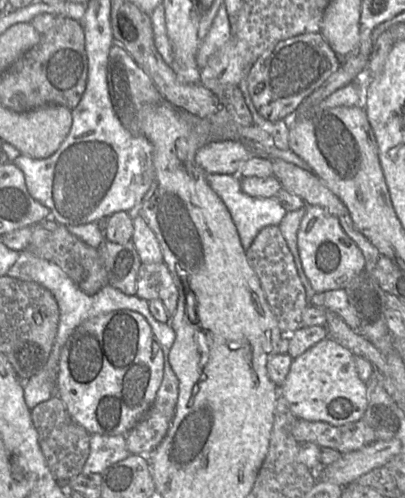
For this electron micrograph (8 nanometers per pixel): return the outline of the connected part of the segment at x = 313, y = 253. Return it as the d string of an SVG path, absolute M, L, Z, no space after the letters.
M306 205L305 208L298 230L297 246L312 293L344 289L354 277L365 270L364 256L344 232L339 220L326 208L316 205Z

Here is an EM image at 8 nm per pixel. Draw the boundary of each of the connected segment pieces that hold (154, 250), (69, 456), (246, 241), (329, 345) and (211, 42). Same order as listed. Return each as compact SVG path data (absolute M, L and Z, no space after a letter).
M133 213L133 235L131 241L142 263L160 263L163 254L154 232L147 225L144 218L138 213Z
M52 396L31 410L38 442L46 464L56 480L71 480L81 474L90 453L90 434L69 414L58 396Z
M206 174L206 180L213 191L221 198L227 207L236 226L240 242L245 251L261 229L270 225L279 225L287 211L279 203L277 197L256 198L251 197L241 190L238 175Z
M329 336L293 358L283 384L278 387L295 417L308 421L324 421L332 425L356 422L362 419L368 405L367 384L358 376L354 353Z
M224 3L219 7L212 25L203 39L197 54L196 63L201 70L211 54L222 47L230 38L230 22Z

